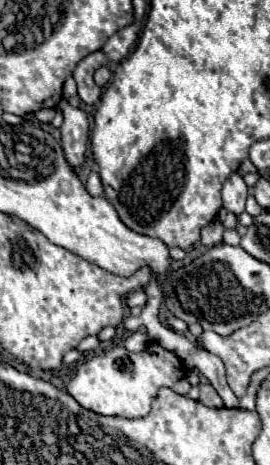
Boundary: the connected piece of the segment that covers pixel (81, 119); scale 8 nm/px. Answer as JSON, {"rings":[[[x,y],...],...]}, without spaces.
{"rings":[[[67,101],[59,103],[63,111],[63,125],[61,125],[61,147],[65,153],[67,163],[73,171],[81,171],[85,161],[85,149],[89,141],[89,121],[81,109],[71,107]]]}

